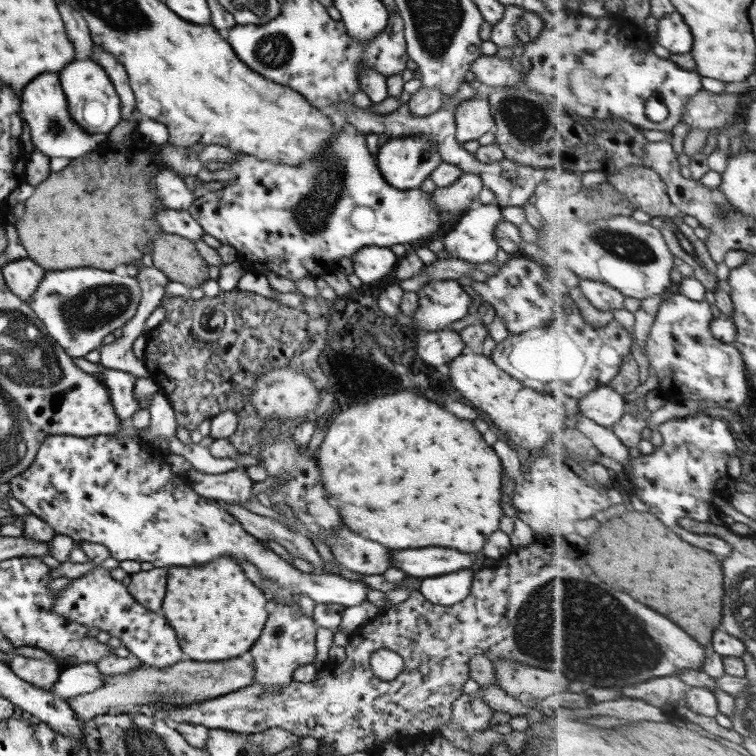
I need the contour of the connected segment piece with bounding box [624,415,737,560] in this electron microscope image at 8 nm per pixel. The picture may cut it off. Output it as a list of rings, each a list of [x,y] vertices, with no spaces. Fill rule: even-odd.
[[[709,415],[675,418],[660,425],[659,431],[663,438],[662,445],[655,448],[653,453],[642,453],[640,458],[633,459],[633,463],[624,470],[627,476],[633,476],[630,481],[635,486],[635,496],[651,510],[651,514],[655,514],[659,520],[665,520],[665,524],[669,524],[669,528],[673,528],[673,532],[677,532],[683,540],[715,552],[719,560],[727,560],[733,552],[732,544],[713,534],[687,532],[677,524],[677,520],[685,516],[699,522],[711,520],[715,498],[725,498],[725,493],[719,490],[717,480],[729,476],[729,454],[735,455],[737,452],[735,436],[723,420]]]

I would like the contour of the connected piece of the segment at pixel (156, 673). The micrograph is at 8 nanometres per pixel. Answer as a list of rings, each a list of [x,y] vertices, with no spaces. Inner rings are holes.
[[[231,658],[231,660],[219,660],[219,662],[193,662],[193,660],[179,660],[177,664],[165,668],[155,668],[141,664],[139,668],[131,670],[129,674],[99,674],[103,679],[103,686],[79,694],[73,698],[67,698],[65,702],[75,712],[75,717],[85,722],[97,715],[121,714],[125,712],[144,712],[155,716],[157,719],[165,718],[163,707],[165,705],[187,705],[199,703],[235,692],[240,688],[253,683],[253,661]]]

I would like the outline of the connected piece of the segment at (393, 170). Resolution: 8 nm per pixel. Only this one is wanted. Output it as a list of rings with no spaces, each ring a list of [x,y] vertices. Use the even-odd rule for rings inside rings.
[[[397,136],[397,138],[387,138],[387,141],[378,148],[376,156],[376,165],[390,187],[397,190],[411,190],[418,188],[427,178],[433,169],[441,163],[441,158],[437,154],[431,140],[427,140],[425,136]]]

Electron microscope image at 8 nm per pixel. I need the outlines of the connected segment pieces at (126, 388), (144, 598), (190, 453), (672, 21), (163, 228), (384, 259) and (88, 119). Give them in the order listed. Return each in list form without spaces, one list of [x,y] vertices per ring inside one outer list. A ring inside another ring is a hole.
[[[103,369],[99,378],[109,393],[113,412],[119,422],[125,422],[129,416],[139,410],[137,399],[133,398],[132,393],[135,375],[129,375],[122,370]]]
[[[153,568],[147,572],[137,572],[130,576],[127,592],[133,600],[151,612],[160,613],[160,606],[164,597],[165,582],[167,582],[166,568]]]
[[[176,437],[170,438],[167,450],[167,453],[182,456],[191,464],[193,469],[205,474],[223,474],[223,472],[229,472],[229,470],[242,468],[231,458],[213,458],[208,447],[201,446],[199,443],[184,444]]]
[[[677,11],[658,22],[658,32],[654,39],[671,54],[687,54],[693,50],[693,32],[685,24],[684,17]]]
[[[159,209],[155,211],[155,224],[159,228],[159,233],[177,234],[187,240],[201,239],[203,228],[191,218],[186,210]]]
[[[365,246],[360,248],[351,256],[353,274],[359,278],[363,284],[375,282],[391,273],[398,262],[389,247]]]
[[[91,59],[73,60],[57,76],[67,102],[67,112],[81,130],[106,135],[119,122],[120,100],[101,65]]]

